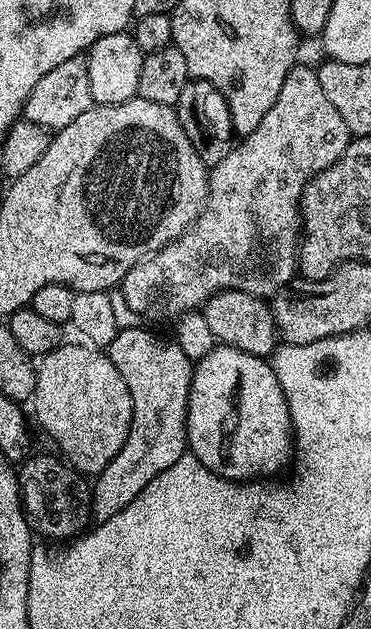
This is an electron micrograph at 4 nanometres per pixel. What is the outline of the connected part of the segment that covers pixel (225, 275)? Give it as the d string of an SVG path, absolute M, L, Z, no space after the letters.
M296 65L291 67L289 73L285 73L285 81L281 84L281 93L277 93L277 101L273 101L273 109L269 109L269 113L265 113L265 117L261 117L261 125L257 125L257 129L253 129L253 133L242 136L232 146L231 151L225 153L225 157L221 157L221 161L217 161L210 168L207 176L207 200L203 202L203 212L172 243L162 247L154 255L142 259L137 266L129 269L129 273L125 273L121 284L121 292L123 291L123 299L127 302L128 309L133 314L140 315L143 319L171 319L170 321L175 321L178 320L180 315L202 308L203 304L212 299L218 291L244 291L250 295L260 297L271 297L282 292L286 288L283 286L287 282L290 284L297 275L299 240L301 238L299 198L303 195L305 185L313 176L329 169L329 165L333 165L338 161L341 153L345 153L345 149L351 144L352 138L350 129L345 125L345 117L341 117L341 113L337 113L336 107L333 106L333 101L329 101L329 97L325 97L325 89L321 89L318 70L314 66L302 67L302 65Z

